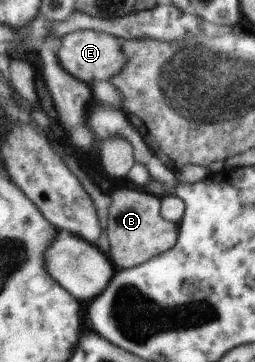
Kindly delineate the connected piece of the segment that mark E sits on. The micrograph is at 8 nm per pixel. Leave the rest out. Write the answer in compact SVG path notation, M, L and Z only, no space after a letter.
M75 31L59 38L56 57L61 68L73 78L88 84L94 81L101 82L109 80L125 66L126 56L120 44L120 39L101 31Z

